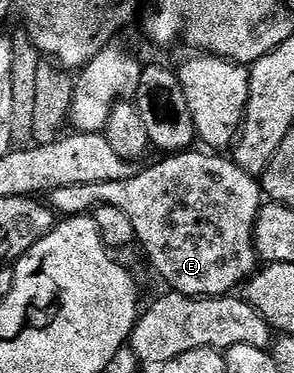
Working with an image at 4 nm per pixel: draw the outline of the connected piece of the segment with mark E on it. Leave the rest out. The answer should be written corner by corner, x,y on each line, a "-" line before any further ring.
185,151
165,156
163,159
160,159
164,161
150,166
149,169
142,170
141,173
140,170
133,172
132,176
126,179
114,179
113,181
103,181
102,183
70,183
69,186
58,187
47,194
47,204
57,214
64,217
83,217
91,214
97,205
118,207
118,211
123,211
130,218
130,223
134,223
138,245
144,248
144,253
148,256
149,263
156,268
157,275
168,284
167,288
169,290
184,293
187,297
222,297
231,294
233,291
239,290
258,268
256,244
252,242
252,236
254,235
254,227
256,226
256,217
260,214
262,204
262,185
253,174
242,171
242,167
238,167
231,156
217,155
212,151
200,151
204,153
196,152

